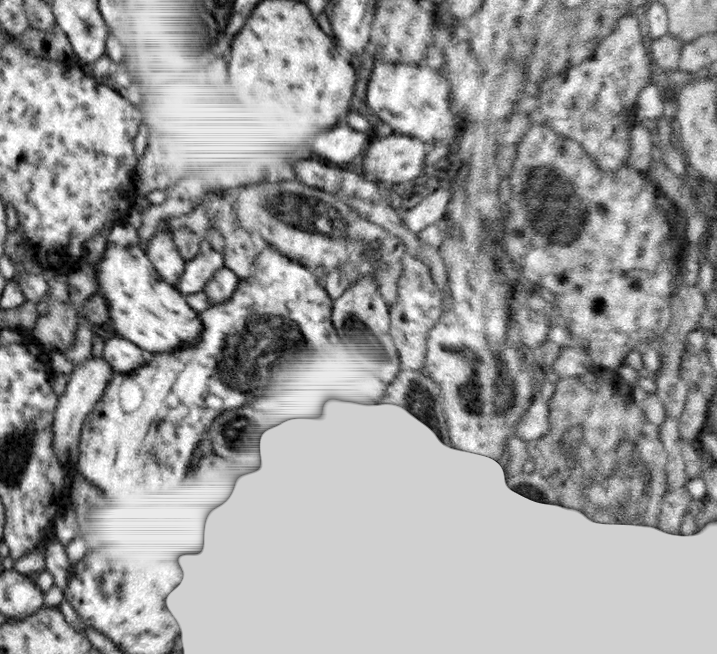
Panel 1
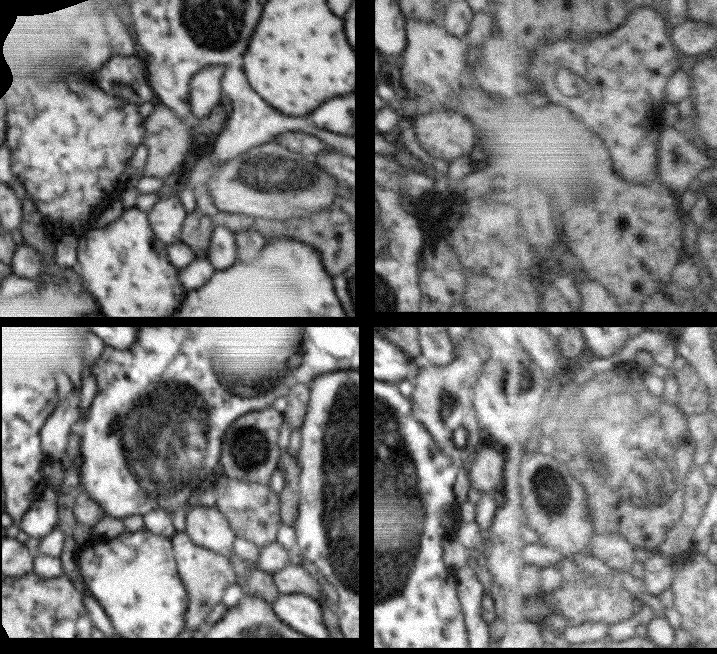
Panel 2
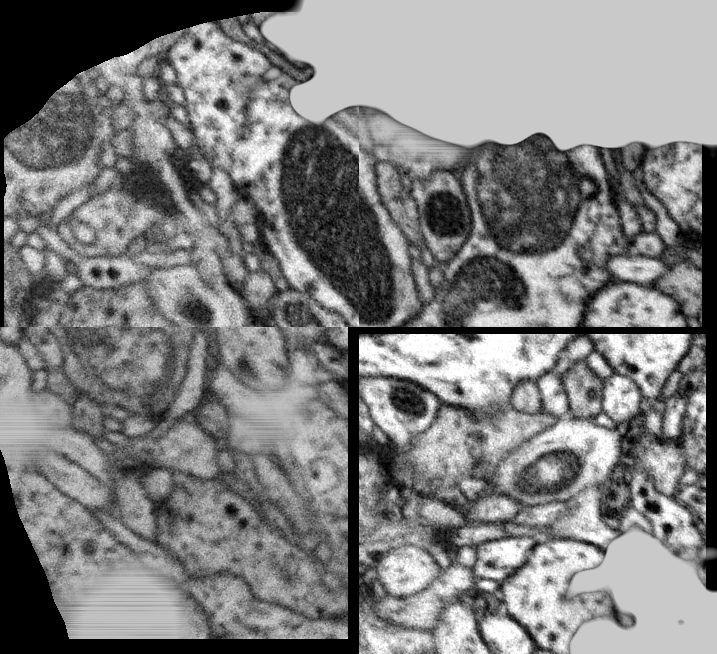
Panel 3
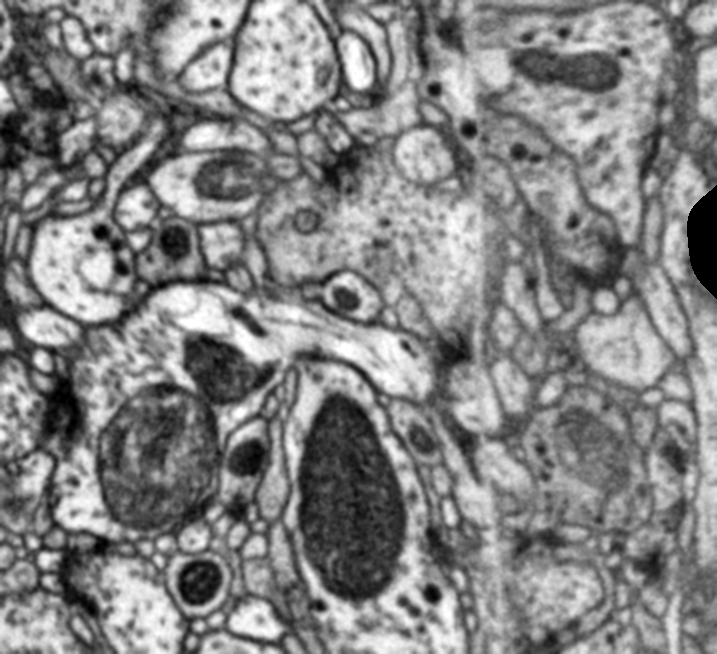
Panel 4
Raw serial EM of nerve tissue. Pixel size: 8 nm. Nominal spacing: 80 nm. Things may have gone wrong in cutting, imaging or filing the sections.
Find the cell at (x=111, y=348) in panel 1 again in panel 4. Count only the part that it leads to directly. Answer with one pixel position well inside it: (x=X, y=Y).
(x=49, y=329)

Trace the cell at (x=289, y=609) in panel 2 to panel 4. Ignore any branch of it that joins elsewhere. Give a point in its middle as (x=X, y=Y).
(x=254, y=618)

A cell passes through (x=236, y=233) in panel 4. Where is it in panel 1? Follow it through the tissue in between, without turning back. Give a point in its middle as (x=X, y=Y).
(x=220, y=289)

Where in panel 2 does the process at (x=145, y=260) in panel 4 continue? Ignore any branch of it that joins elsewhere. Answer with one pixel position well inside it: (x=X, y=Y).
(x=197, y=233)

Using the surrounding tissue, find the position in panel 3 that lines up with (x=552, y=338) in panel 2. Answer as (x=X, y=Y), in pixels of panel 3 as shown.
(x=235, y=416)

